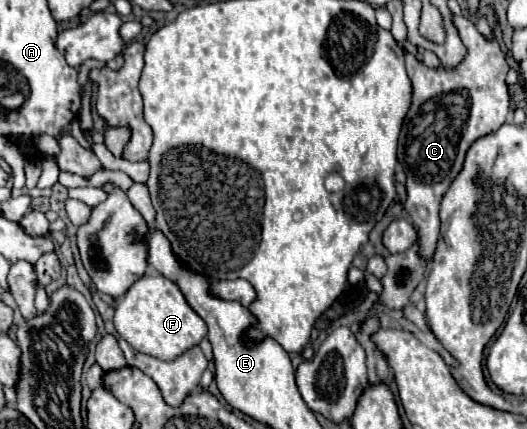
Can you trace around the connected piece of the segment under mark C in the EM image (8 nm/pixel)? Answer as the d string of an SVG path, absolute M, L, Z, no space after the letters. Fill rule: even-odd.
M465 16L453 18L455 26L459 28L461 40L469 50L467 58L459 66L455 66L453 70L431 70L425 64L417 62L415 56L407 54L407 74L413 82L413 104L405 116L399 138L399 164L407 174L405 208L413 224L419 228L421 256L427 260L433 256L439 238L439 202L453 178L459 174L465 152L477 138L495 132L509 114L509 86L505 82L509 64L497 38L485 38L475 28L473 20ZM455 90L467 90L469 100L463 108L463 114L459 114L457 108L425 108L429 100Z

